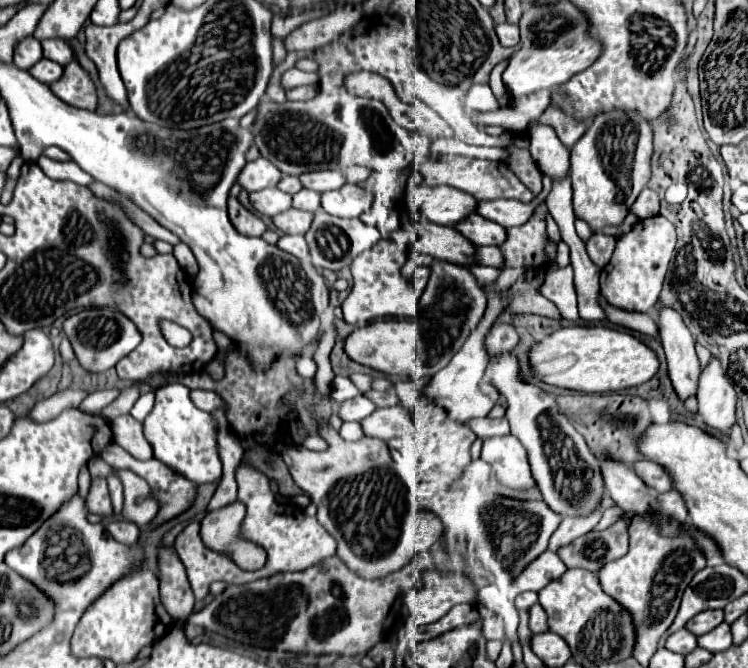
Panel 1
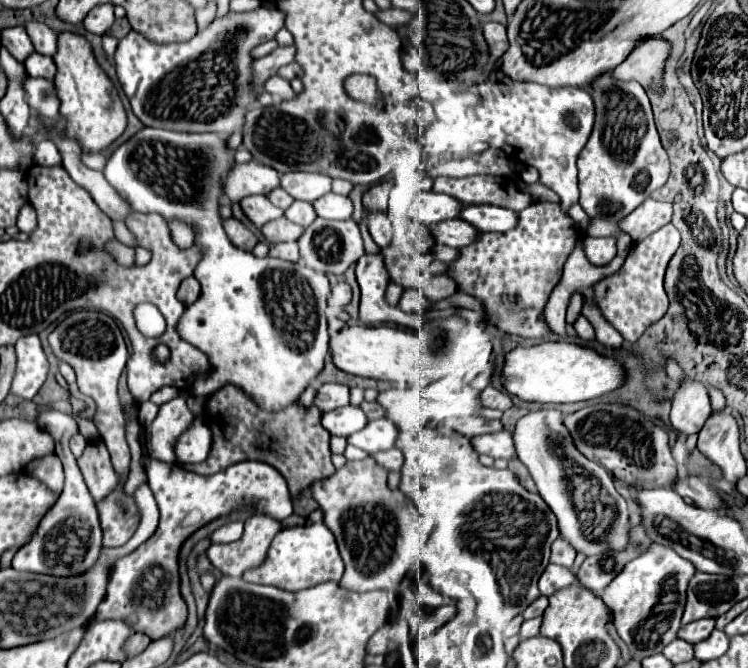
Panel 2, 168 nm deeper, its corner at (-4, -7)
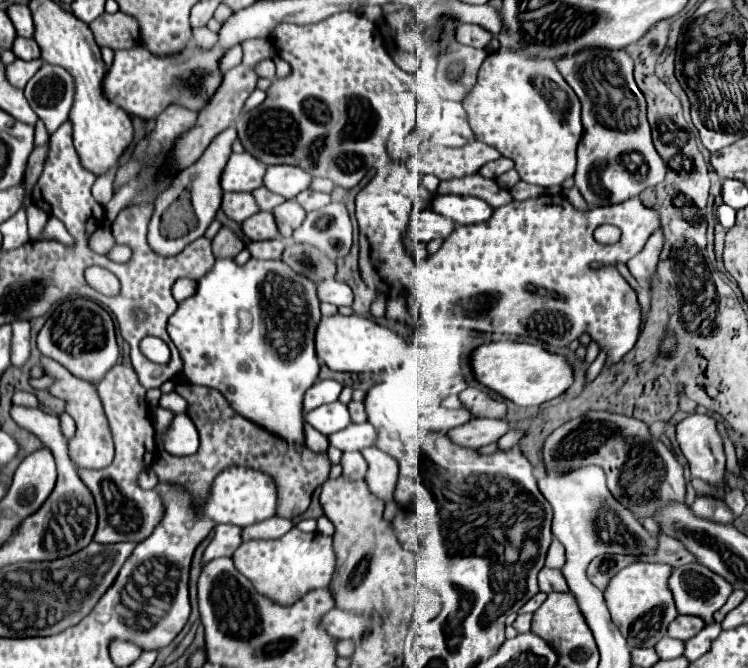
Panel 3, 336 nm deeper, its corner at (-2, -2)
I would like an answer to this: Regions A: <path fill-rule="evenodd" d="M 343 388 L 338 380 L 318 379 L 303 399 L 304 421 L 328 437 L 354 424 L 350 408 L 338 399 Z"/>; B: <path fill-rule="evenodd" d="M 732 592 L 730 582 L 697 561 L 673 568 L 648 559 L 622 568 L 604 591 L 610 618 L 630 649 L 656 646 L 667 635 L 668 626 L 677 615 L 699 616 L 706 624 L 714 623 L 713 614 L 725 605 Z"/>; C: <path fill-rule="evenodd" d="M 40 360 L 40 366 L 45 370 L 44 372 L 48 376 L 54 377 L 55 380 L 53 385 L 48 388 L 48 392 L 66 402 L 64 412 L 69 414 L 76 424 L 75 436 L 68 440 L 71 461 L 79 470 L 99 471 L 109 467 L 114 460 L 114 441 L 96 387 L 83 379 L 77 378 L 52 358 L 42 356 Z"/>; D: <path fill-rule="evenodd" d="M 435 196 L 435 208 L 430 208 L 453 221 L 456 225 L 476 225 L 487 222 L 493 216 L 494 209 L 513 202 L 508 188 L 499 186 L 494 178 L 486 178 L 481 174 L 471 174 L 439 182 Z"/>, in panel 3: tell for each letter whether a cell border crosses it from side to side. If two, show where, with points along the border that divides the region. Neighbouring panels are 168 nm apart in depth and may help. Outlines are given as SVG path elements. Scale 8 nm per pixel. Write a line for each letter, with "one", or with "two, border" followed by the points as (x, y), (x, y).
A: two, border (337, 398), (335, 401), (314, 407), (304, 413)
B: two, border (674, 568), (667, 580), (668, 588), (672, 593), (678, 614)
C: one
D: two, border (437, 194), (455, 193), (478, 197), (494, 208)

